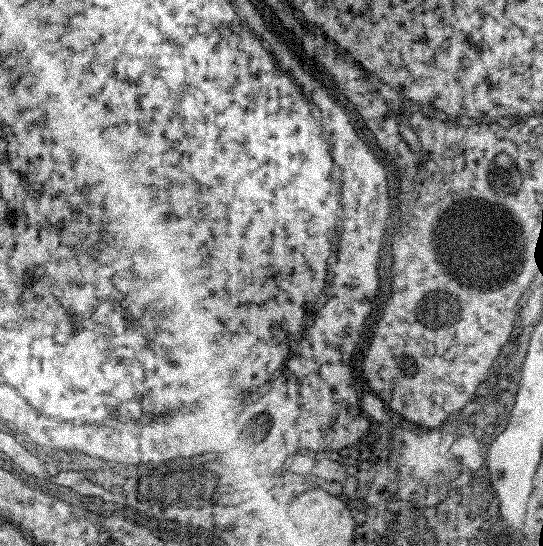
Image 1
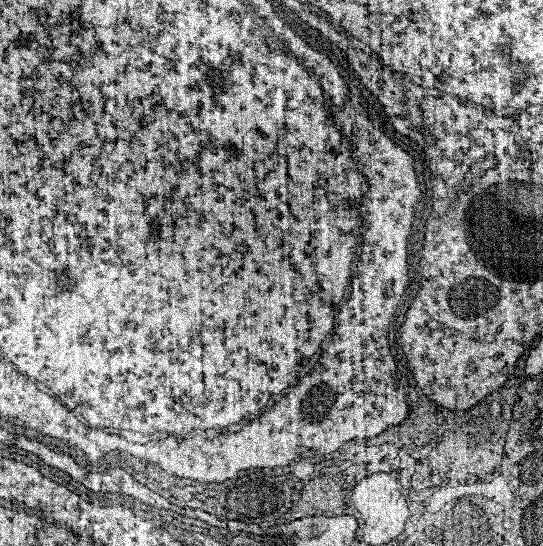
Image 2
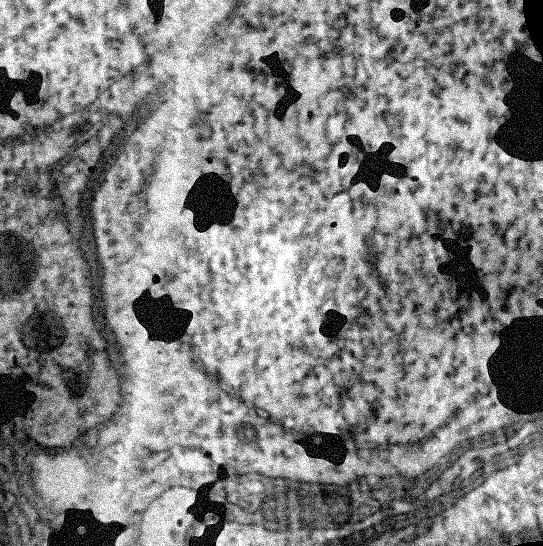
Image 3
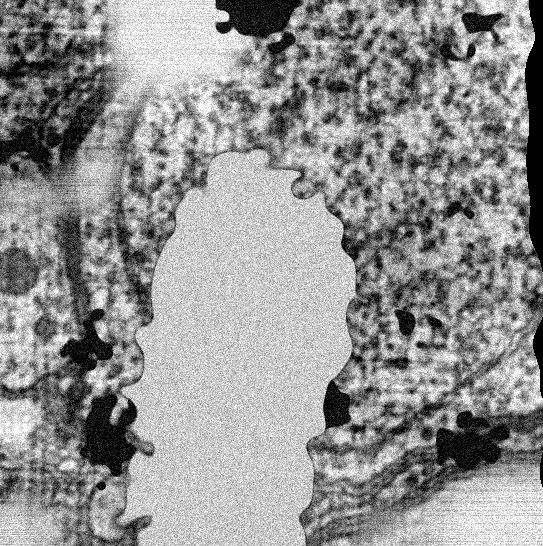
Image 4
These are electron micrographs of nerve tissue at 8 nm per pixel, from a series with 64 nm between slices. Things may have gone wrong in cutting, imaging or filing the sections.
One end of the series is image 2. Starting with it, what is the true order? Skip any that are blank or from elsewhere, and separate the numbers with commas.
2, 1, 3, 4

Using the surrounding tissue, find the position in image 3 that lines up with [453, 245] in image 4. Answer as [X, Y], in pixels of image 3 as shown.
[481, 233]

